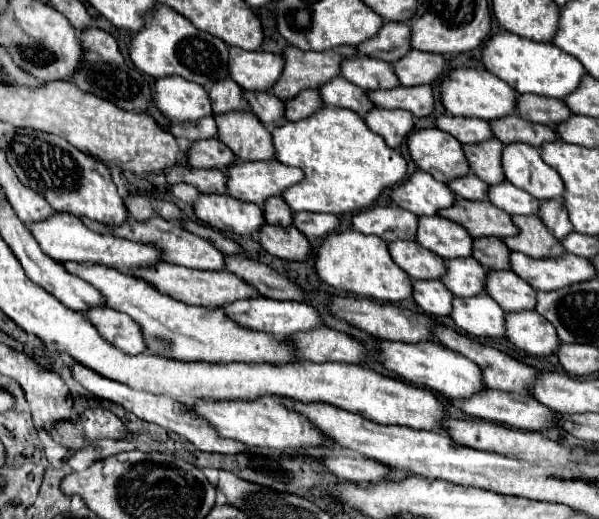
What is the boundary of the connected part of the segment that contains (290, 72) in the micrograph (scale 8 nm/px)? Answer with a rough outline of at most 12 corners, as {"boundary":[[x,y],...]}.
{"boundary":[[354,47],[282,51],[284,71],[272,93],[288,101],[340,75]]}

